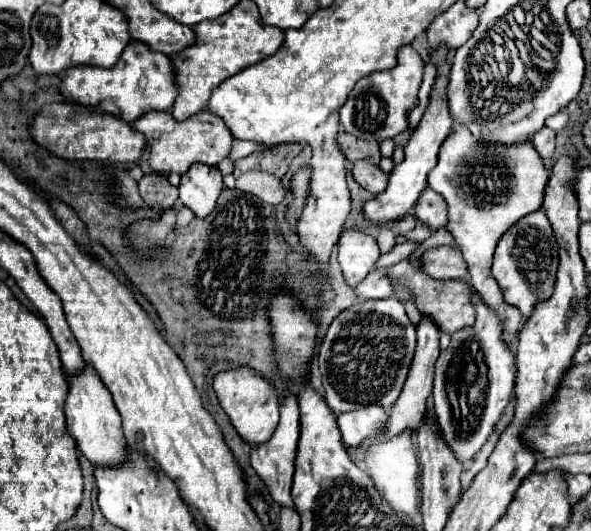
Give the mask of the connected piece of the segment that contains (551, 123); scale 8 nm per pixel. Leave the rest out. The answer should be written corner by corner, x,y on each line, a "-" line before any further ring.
559,111
559,113
555,113
555,115
551,115
549,119
547,119
547,123
545,123
547,127
551,127
553,131
561,131
565,125
567,125
567,111

